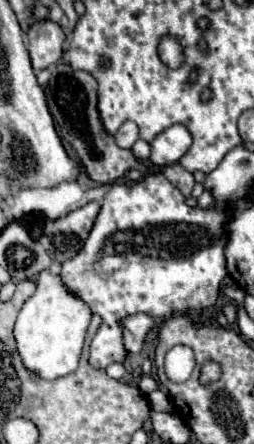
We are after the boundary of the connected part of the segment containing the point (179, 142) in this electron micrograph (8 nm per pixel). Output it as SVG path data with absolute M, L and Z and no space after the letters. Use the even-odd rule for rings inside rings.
M177 124L177 126L169 126L169 130L161 132L153 142L151 142L151 164L161 168L161 166L169 166L181 160L181 156L185 154L185 150L189 150L193 138L189 134L189 130L185 130L185 126Z

